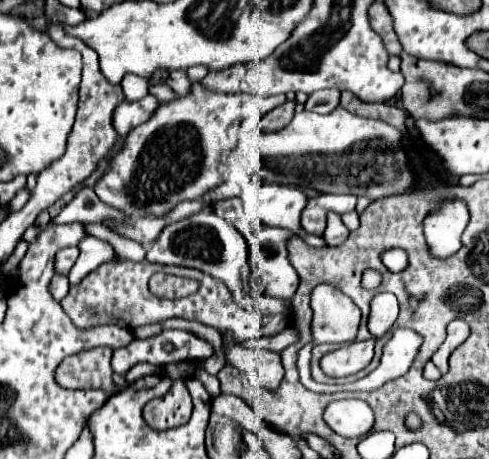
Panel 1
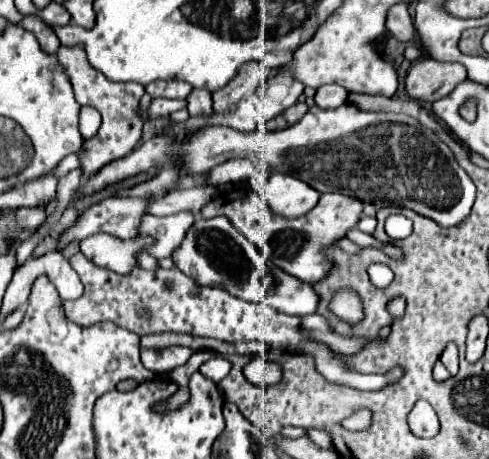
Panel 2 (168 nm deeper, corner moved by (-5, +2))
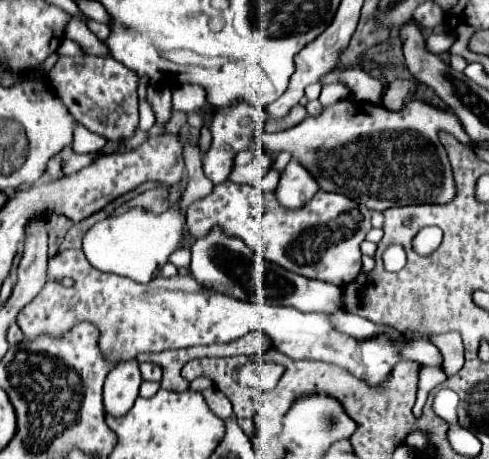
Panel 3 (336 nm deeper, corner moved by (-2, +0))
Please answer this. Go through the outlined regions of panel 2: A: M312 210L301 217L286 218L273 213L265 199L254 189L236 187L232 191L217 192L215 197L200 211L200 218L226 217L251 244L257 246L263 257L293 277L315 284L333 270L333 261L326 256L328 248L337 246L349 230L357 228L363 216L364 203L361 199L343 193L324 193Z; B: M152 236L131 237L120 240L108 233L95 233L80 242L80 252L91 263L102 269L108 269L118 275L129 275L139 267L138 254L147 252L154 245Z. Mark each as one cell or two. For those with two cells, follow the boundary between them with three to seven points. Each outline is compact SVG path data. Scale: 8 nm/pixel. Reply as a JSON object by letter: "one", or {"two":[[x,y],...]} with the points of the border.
{"A":"one","B":"one"}

